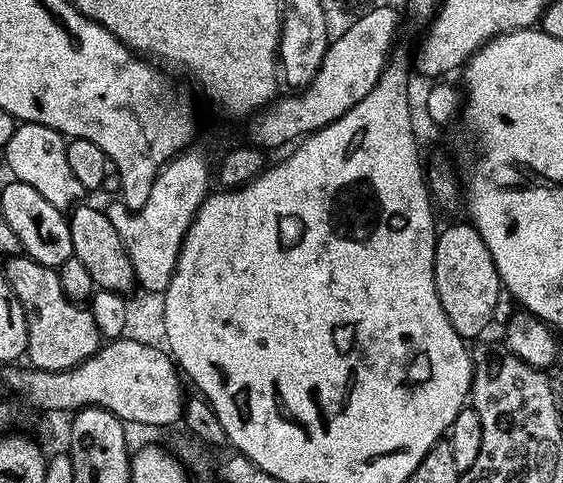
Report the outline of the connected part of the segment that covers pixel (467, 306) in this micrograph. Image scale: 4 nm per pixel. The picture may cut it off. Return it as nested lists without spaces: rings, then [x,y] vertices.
[[[448,225],[437,232],[434,283],[438,299],[442,303],[442,311],[446,311],[450,327],[454,327],[460,337],[471,339],[478,336],[487,325],[493,324],[494,307],[498,303],[502,286],[494,267],[494,259],[490,255],[490,247],[486,247],[475,225]]]

